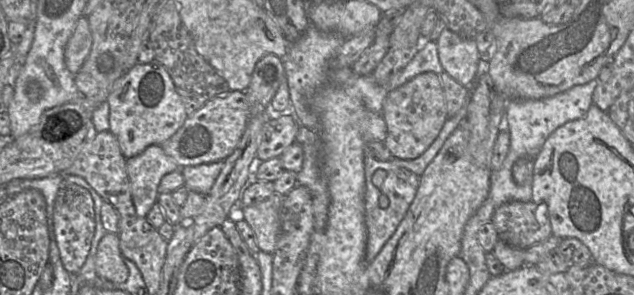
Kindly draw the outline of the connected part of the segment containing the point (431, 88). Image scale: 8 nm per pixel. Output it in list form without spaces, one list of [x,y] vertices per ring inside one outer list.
[[[424,72],[390,91],[381,110],[387,126],[383,144],[390,153],[403,160],[421,156],[435,141],[448,119],[443,87],[439,74]]]

